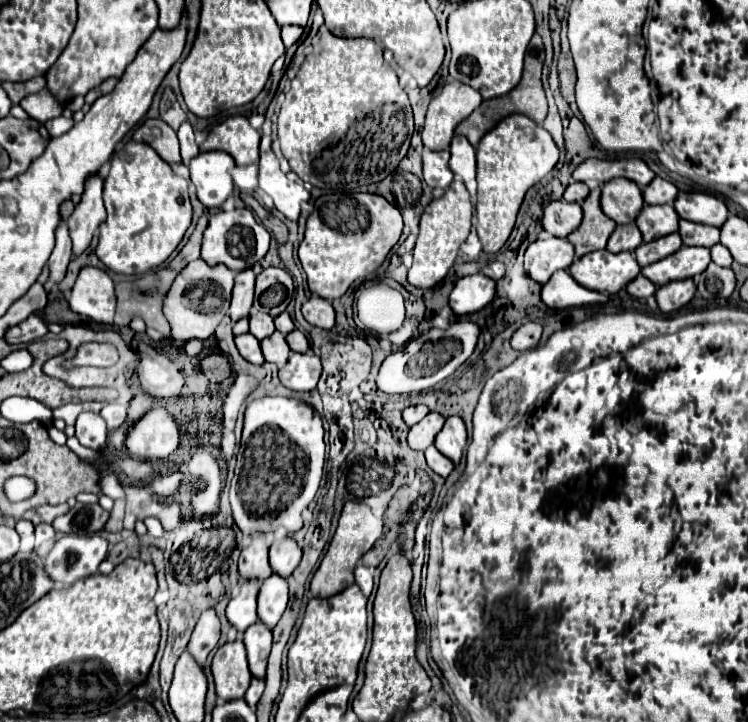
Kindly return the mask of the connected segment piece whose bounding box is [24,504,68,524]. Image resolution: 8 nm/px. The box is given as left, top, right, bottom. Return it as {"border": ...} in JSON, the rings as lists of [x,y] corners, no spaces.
{"border":[[[62,504],[62,506],[44,506],[44,508],[38,508],[38,510],[28,510],[24,514],[24,518],[32,520],[34,524],[36,522],[52,522],[56,516],[64,514],[68,510],[68,504]]]}

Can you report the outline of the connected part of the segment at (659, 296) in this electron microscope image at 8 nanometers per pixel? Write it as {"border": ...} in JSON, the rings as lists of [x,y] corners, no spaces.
{"border":[[[690,278],[674,280],[656,290],[656,302],[664,314],[670,314],[670,312],[676,312],[682,306],[686,306],[694,298],[694,294],[696,294],[694,280],[690,280]]]}

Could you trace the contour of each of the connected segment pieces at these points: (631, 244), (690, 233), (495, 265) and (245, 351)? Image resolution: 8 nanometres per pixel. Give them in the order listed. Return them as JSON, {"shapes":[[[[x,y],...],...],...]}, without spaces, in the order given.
{"shapes":[[[[636,224],[630,226],[616,226],[616,232],[610,236],[606,250],[618,254],[618,252],[634,252],[642,244],[642,234],[638,232]]],[[[680,220],[680,230],[684,246],[706,246],[712,248],[716,242],[720,242],[720,230],[706,224],[696,224],[688,220]]],[[[490,262],[486,268],[482,268],[482,274],[492,278],[492,280],[500,280],[504,276],[504,264],[502,262]]],[[[242,334],[242,336],[236,336],[236,348],[238,352],[242,354],[244,360],[256,364],[256,366],[262,366],[266,360],[262,356],[262,348],[260,348],[260,342],[254,340],[252,334]]]]}

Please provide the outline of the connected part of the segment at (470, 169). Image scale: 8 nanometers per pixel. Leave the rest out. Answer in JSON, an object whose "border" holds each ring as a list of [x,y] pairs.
{"border":[[[454,136],[450,146],[450,170],[464,180],[472,180],[476,176],[476,152],[466,136]]]}

